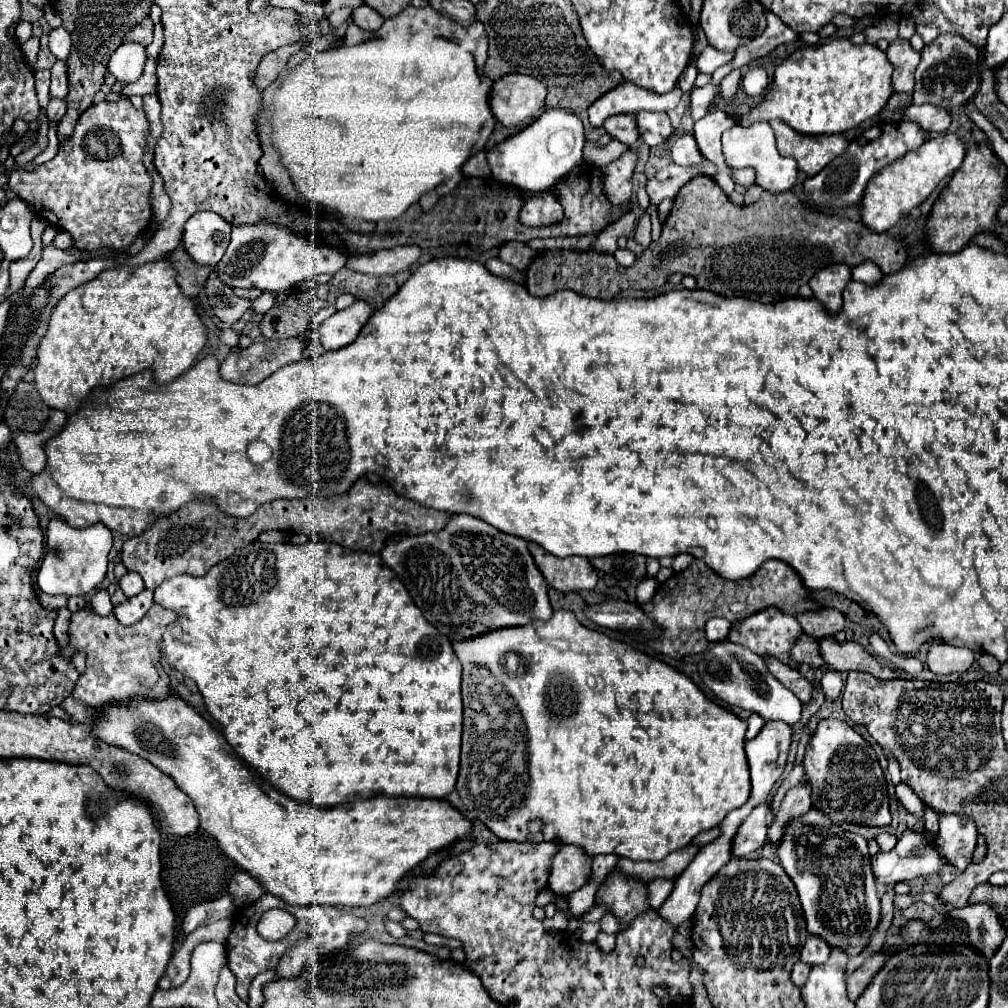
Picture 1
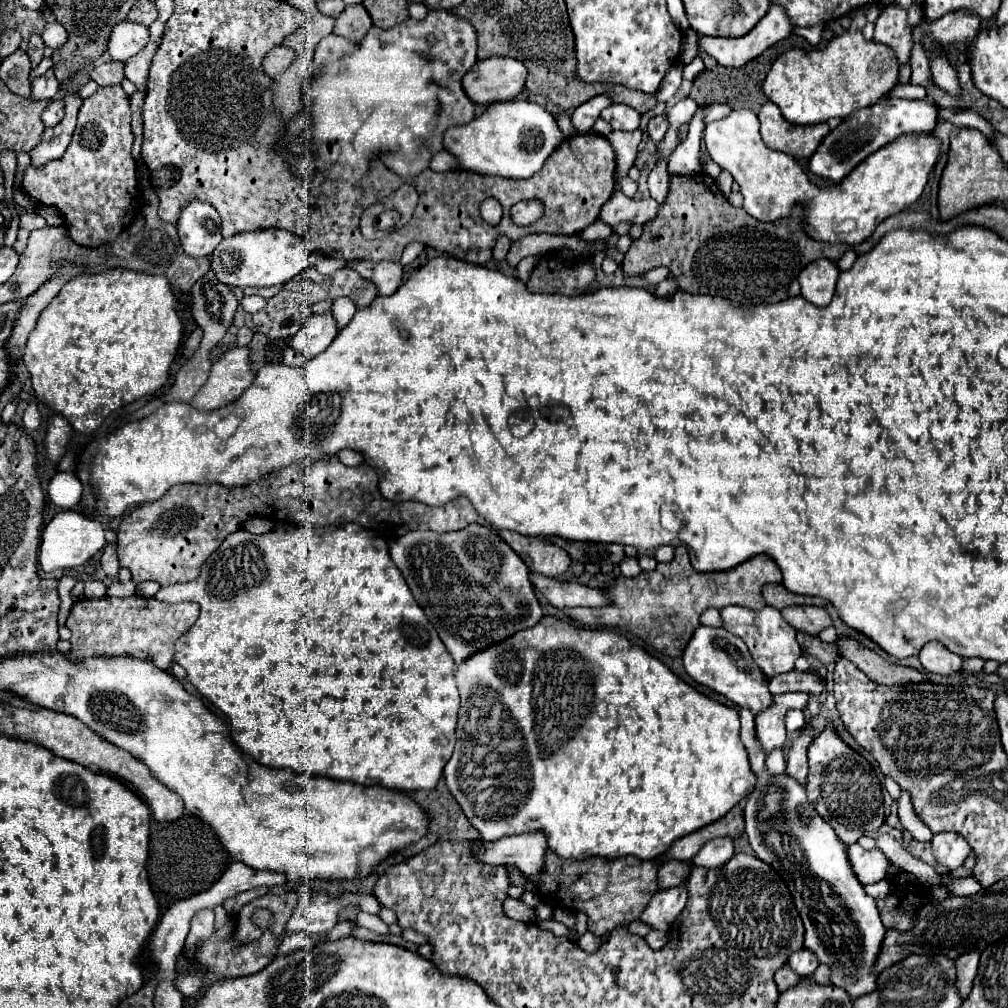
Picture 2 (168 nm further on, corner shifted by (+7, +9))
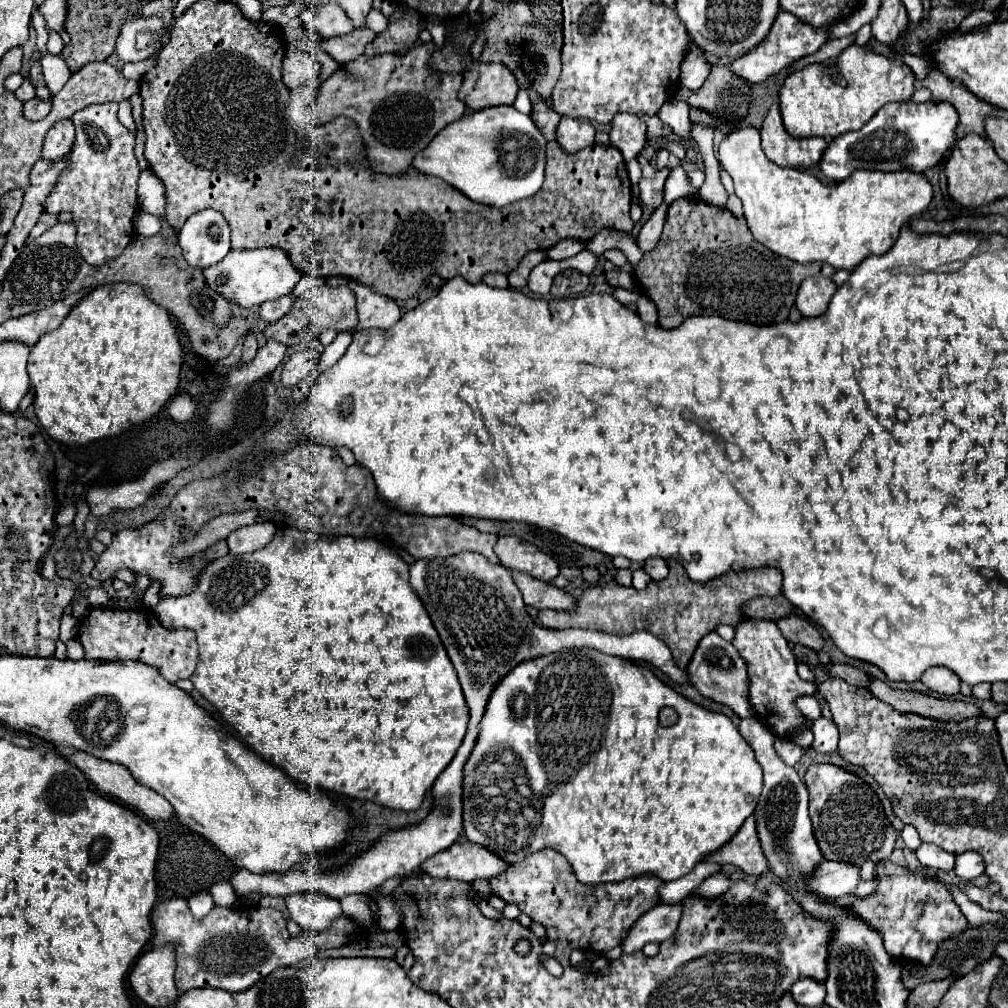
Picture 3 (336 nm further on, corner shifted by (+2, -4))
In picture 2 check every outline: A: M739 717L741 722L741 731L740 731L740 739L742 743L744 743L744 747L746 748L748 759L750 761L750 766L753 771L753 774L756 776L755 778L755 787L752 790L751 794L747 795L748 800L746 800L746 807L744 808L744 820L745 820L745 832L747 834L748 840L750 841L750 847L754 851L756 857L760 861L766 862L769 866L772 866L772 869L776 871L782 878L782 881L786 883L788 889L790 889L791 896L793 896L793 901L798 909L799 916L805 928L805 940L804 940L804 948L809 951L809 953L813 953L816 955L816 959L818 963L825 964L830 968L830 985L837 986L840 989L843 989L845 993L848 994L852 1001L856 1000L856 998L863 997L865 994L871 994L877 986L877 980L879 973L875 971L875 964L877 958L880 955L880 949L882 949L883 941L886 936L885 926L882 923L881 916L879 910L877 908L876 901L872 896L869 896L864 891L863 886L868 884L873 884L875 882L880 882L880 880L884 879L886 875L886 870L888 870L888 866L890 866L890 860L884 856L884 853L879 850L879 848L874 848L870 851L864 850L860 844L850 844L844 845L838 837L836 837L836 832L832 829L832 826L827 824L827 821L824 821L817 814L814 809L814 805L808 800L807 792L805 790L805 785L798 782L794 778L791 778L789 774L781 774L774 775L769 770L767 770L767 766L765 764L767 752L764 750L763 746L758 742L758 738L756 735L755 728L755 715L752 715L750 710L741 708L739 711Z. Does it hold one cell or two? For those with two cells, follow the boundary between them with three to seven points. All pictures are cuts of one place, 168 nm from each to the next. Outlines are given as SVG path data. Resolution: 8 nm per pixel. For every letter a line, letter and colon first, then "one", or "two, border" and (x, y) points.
A: two, border (846, 846), (844, 853), (847, 856), (848, 864), (855, 877), (863, 885)

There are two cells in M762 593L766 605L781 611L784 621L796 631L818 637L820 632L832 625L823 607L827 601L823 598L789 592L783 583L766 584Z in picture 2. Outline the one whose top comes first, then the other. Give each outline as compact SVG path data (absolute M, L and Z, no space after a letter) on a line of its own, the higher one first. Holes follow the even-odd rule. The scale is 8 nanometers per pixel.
M771 583L764 585L762 589L763 600L767 606L772 606L775 610L781 611L787 606L795 605L818 605L823 607L827 604L827 601L820 597L806 596L803 594L795 594L795 592L789 592L783 583Z
M818 605L787 606L781 610L782 618L792 629L817 636L832 625L832 620L824 607Z

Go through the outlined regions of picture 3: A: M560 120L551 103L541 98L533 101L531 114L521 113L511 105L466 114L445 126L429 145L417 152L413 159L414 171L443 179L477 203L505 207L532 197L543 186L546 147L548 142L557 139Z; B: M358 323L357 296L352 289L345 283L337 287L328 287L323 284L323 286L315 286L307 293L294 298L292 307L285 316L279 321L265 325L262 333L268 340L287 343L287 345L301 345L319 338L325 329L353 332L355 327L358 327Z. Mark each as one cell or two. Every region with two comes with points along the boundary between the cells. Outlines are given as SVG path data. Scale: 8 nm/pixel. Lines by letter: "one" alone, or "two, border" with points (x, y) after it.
A: two, border (530, 114), (532, 120), (548, 141)
B: one

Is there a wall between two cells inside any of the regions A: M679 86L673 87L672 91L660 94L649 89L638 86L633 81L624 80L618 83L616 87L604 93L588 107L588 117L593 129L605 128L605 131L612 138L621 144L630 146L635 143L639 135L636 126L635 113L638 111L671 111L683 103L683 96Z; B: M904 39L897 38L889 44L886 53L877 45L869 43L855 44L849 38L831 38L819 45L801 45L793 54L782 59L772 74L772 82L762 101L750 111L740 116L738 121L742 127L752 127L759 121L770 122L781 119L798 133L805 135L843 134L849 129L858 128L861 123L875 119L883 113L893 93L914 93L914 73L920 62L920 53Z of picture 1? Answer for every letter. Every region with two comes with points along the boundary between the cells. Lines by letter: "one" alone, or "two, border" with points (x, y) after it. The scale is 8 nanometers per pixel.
A: two, border (634, 114), (630, 112), (611, 114), (602, 123), (602, 126)
B: two, border (886, 53), (887, 61), (891, 65), (891, 89), (894, 92)

